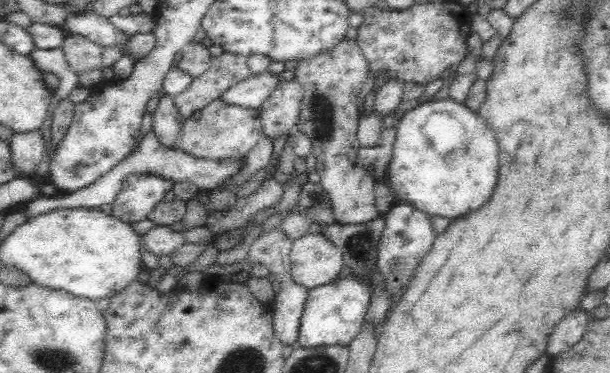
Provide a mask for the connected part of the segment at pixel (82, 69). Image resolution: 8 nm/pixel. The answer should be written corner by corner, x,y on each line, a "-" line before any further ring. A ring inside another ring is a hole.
63,31
63,40
60,40
58,47
63,50
67,64
75,74
80,75
103,67
103,59
101,59
103,50
105,50
103,45
83,35

